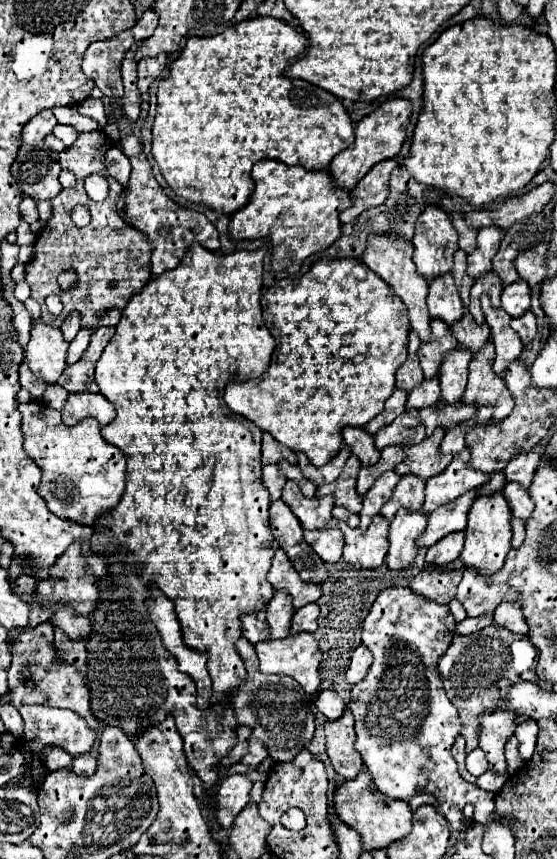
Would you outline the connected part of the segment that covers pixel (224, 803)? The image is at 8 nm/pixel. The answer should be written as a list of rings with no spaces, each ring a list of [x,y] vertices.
[[[245,775],[225,777],[215,795],[215,817],[221,827],[229,829],[239,811],[249,803],[251,781]]]

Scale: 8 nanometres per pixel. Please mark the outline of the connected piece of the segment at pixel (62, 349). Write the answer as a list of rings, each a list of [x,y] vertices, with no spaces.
[[[35,323],[31,329],[31,341],[27,345],[27,363],[37,379],[45,385],[55,385],[67,367],[67,347],[61,329]]]

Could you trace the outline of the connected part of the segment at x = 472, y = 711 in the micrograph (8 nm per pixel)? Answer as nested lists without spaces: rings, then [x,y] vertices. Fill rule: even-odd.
[[[489,625],[475,635],[453,637],[447,653],[439,659],[439,675],[443,679],[447,697],[461,713],[461,735],[467,741],[467,751],[473,751],[479,745],[481,713],[491,713],[497,709],[503,703],[503,697],[507,697],[511,685],[525,681],[527,673],[531,683],[539,681],[535,677],[535,661],[537,651],[525,635],[515,635],[497,625]]]

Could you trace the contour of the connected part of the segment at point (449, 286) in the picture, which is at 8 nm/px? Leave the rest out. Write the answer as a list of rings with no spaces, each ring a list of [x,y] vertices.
[[[453,275],[439,277],[439,281],[429,283],[427,305],[429,305],[431,317],[441,319],[447,325],[453,325],[463,319],[463,303],[455,289]]]

